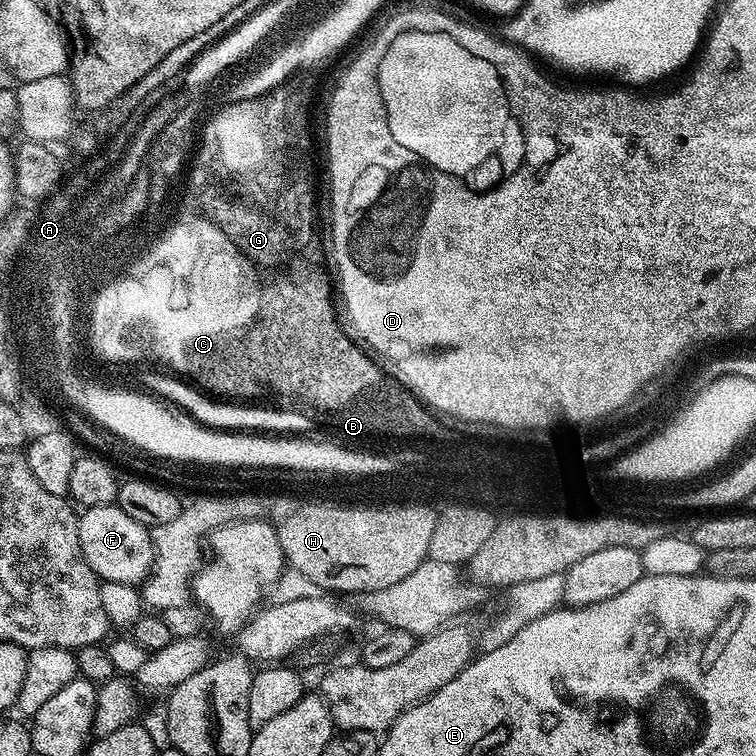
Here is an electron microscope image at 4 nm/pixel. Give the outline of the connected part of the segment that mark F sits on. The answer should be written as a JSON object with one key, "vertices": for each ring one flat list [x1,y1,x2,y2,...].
{"vertices":[[117,503,83,509,78,516,78,542,81,557,90,566,92,575,101,581,140,586,152,573,154,546,149,525,134,522]]}

